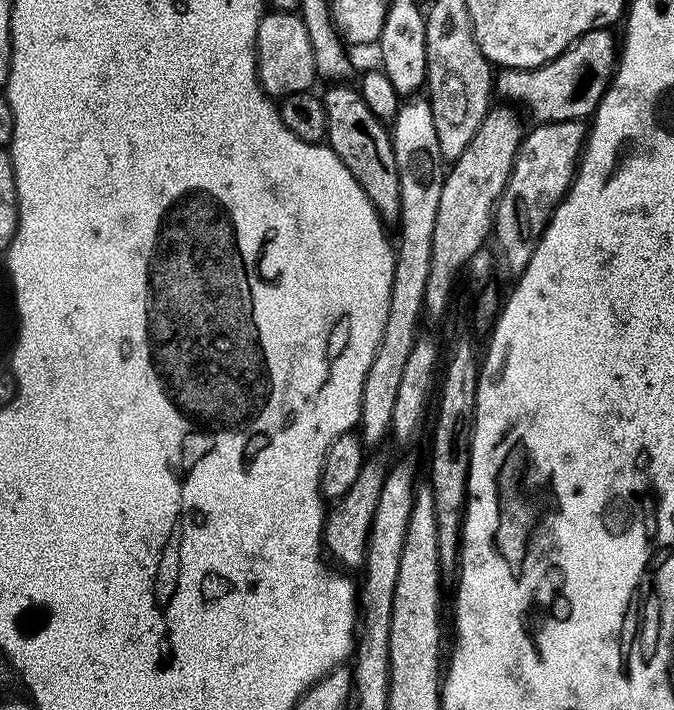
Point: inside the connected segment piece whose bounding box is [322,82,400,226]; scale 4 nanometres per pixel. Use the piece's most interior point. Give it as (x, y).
(363, 143)

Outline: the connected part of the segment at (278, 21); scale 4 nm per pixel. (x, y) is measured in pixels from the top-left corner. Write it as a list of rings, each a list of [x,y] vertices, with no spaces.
[[[265,11],[264,16],[260,19],[258,26],[258,34],[256,35],[256,77],[260,80],[267,96],[273,98],[283,98],[290,94],[298,94],[299,92],[307,92],[313,87],[312,83],[317,83],[316,67],[314,66],[314,50],[310,50],[310,34],[306,34],[306,26],[302,22],[302,18],[296,12],[273,12]]]

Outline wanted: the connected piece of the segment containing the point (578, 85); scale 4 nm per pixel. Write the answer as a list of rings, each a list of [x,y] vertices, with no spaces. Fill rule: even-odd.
[[[611,27],[607,28],[592,28],[586,34],[582,34],[574,41],[571,46],[565,50],[562,54],[558,54],[552,60],[547,60],[541,68],[505,68],[503,71],[499,73],[495,77],[494,80],[494,88],[497,93],[500,92],[505,96],[503,98],[505,101],[511,102],[513,105],[519,106],[521,104],[522,107],[525,108],[526,111],[529,112],[530,115],[533,116],[533,121],[549,124],[550,122],[566,122],[567,120],[578,120],[581,122],[587,121],[589,117],[595,113],[596,107],[600,104],[600,99],[604,97],[604,91],[607,90],[609,84],[612,82],[613,75],[616,71],[616,65],[618,63],[618,36],[612,33],[613,29]]]

